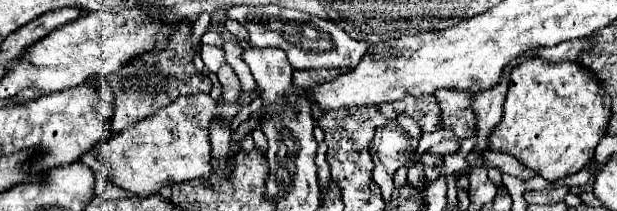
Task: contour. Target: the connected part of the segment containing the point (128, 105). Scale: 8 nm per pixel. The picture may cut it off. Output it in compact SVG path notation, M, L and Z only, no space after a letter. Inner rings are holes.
M184 22L184 26L180 26L180 30L172 34L172 42L166 50L162 50L160 54L152 54L152 58L144 58L144 62L132 62L132 66L124 66L124 70L118 70L116 74L112 74L112 78L104 78L104 82L112 88L116 98L116 108L112 116L114 132L120 132L132 126L134 122L146 118L154 110L168 106L178 96L210 92L212 82L208 76L196 72L192 56L192 24Z

